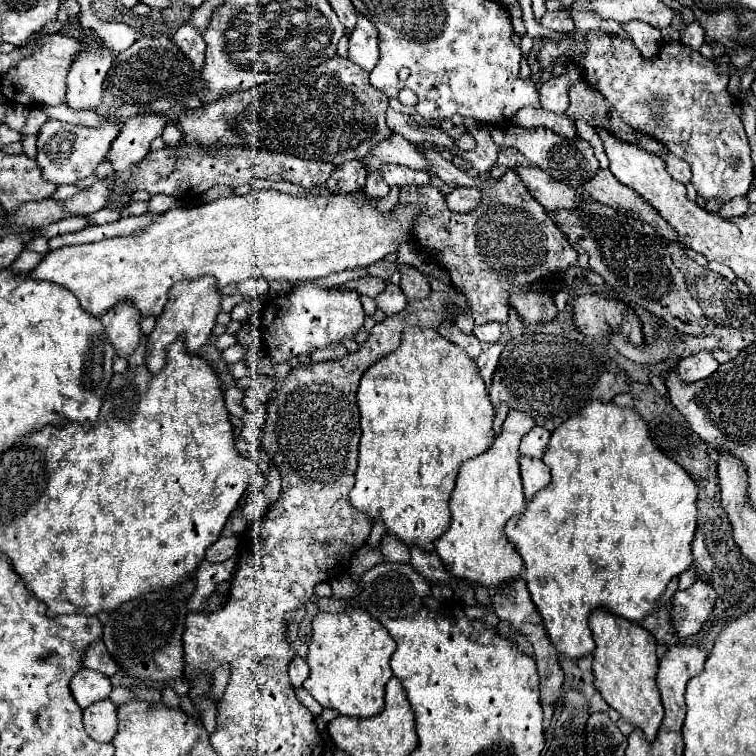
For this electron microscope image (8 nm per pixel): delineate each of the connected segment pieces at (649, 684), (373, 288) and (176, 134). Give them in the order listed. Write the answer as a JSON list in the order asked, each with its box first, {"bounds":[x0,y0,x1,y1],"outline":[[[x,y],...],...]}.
[{"bounds":[589,609,663,741],"outline":[[[603,609],[591,613],[589,627],[595,641],[593,651],[595,689],[607,701],[607,705],[621,715],[621,719],[639,727],[645,733],[645,739],[653,741],[663,721],[663,707],[659,691],[655,687],[659,661],[655,655],[657,643],[653,635],[649,635],[649,631],[643,629],[639,623],[631,623]]]},{"bounds":[341,277,385,297],"outline":[[[361,277],[361,279],[353,279],[349,283],[345,283],[341,289],[345,291],[355,291],[359,295],[369,295],[369,297],[377,297],[383,289],[385,289],[385,281],[377,279],[377,277]]]},{"bounds":[162,122,181,147],"outline":[[[169,122],[165,127],[162,138],[166,145],[171,145],[171,147],[173,147],[173,145],[176,145],[177,141],[181,139],[181,131],[177,129],[175,123]]]}]

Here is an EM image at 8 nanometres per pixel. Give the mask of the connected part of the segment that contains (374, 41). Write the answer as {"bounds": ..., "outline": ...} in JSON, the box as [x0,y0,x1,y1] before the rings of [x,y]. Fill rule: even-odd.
{"bounds":[349,13,379,71],"outline":[[[357,13],[355,33],[349,37],[349,59],[365,71],[373,71],[379,61],[379,35],[375,25]]]}

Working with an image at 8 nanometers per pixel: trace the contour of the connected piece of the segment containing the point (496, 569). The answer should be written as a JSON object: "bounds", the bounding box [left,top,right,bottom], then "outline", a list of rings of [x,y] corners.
{"bounds":[435,411,535,589],"outline":[[[509,411],[503,431],[499,437],[495,437],[493,447],[461,465],[449,503],[451,525],[435,541],[435,551],[453,577],[463,577],[483,587],[497,589],[521,575],[523,559],[505,539],[503,527],[509,517],[527,509],[523,483],[519,477],[519,441],[533,427],[535,423],[529,415],[521,411]]]}

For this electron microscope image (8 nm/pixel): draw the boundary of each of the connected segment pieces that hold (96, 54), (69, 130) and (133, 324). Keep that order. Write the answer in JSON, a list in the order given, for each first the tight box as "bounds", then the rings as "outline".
[{"bounds":[67,43,113,111],"outline":[[[101,43],[87,47],[89,55],[81,55],[69,71],[67,105],[75,111],[95,111],[103,101],[103,81],[113,65],[113,55]]]},{"bounds":[37,119,119,185],"outline":[[[103,119],[103,125],[93,129],[93,127],[81,127],[81,125],[69,125],[61,121],[47,121],[37,139],[37,165],[43,173],[43,179],[55,185],[73,185],[89,175],[105,161],[109,147],[113,139],[117,137],[119,127],[115,119]]]},{"bounds":[101,303,141,359],"outline":[[[121,303],[113,307],[113,311],[101,317],[101,323],[105,327],[107,339],[115,349],[115,355],[127,359],[141,343],[139,315],[137,311],[133,311],[133,307],[129,307],[129,303]]]}]

